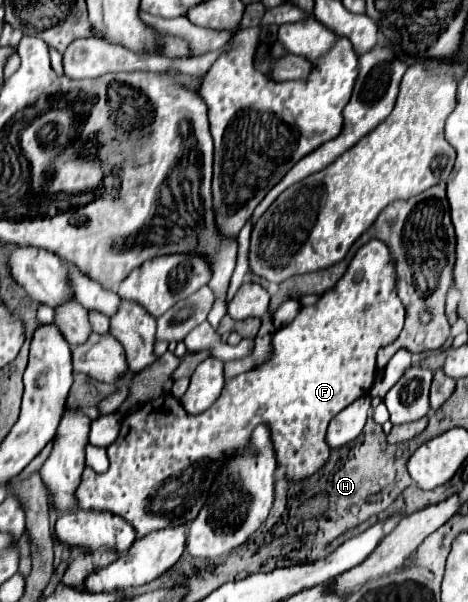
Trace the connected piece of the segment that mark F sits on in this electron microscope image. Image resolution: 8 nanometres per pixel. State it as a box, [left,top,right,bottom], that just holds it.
[79,239,405,535]

